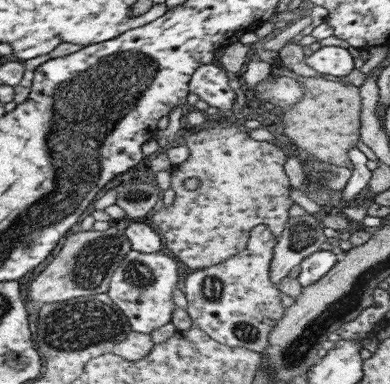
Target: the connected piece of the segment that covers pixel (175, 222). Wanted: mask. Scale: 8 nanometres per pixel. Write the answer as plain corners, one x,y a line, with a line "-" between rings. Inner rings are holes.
238,118
226,125
205,123
198,131
190,133
183,144
188,148
188,156
186,160
175,164
170,174
170,189
174,191
173,201
149,218
154,228
157,226
155,230
162,236
164,246
188,268
203,269
242,251
253,226
268,227
272,237
278,237
285,227
288,208
292,206
288,195
291,187
282,167
287,155
273,142
254,140
248,137
247,133
-
190,178
200,181
196,190
188,191
182,187
184,179

